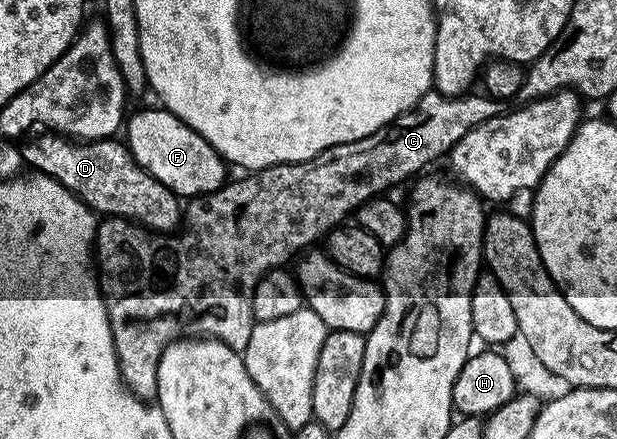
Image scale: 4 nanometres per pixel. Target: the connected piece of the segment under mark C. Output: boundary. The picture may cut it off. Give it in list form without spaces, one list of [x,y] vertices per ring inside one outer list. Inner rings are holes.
[[[430,89],[423,97],[419,97],[419,101],[414,107],[407,109],[399,117],[395,117],[383,129],[379,129],[359,141],[344,143],[343,145],[331,145],[327,149],[323,149],[323,153],[319,153],[307,161],[280,163],[274,167],[264,167],[261,171],[246,174],[244,176],[246,179],[237,179],[234,183],[233,180],[226,182],[220,191],[213,191],[209,195],[198,195],[190,198],[183,211],[183,222],[180,224],[179,233],[154,233],[149,228],[143,227],[140,223],[131,219],[102,218],[97,225],[97,237],[95,240],[95,274],[99,280],[101,294],[105,297],[105,308],[107,309],[107,317],[109,318],[111,333],[113,334],[117,364],[121,370],[121,379],[125,382],[125,386],[141,399],[146,401],[152,400],[157,394],[157,362],[159,357],[163,353],[163,349],[177,339],[186,337],[218,339],[220,343],[225,343],[233,351],[238,353],[244,352],[247,341],[251,341],[251,329],[255,322],[253,317],[255,285],[259,285],[262,277],[268,271],[284,268],[288,264],[285,262],[293,254],[296,256],[298,253],[312,248],[316,244],[313,243],[316,239],[324,240],[334,227],[346,222],[345,215],[352,216],[357,208],[362,207],[368,199],[384,196],[388,192],[385,191],[388,187],[393,187],[396,183],[403,182],[404,179],[410,178],[409,180],[412,180],[414,177],[420,176],[424,172],[421,170],[424,167],[431,166],[440,155],[441,158],[448,156],[449,150],[460,139],[467,137],[467,133],[471,133],[471,129],[475,129],[475,125],[483,125],[483,121],[491,121],[491,117],[501,114],[503,107],[498,100],[491,99],[484,93],[473,94],[466,93],[452,96],[445,95],[442,91],[436,89]]]

